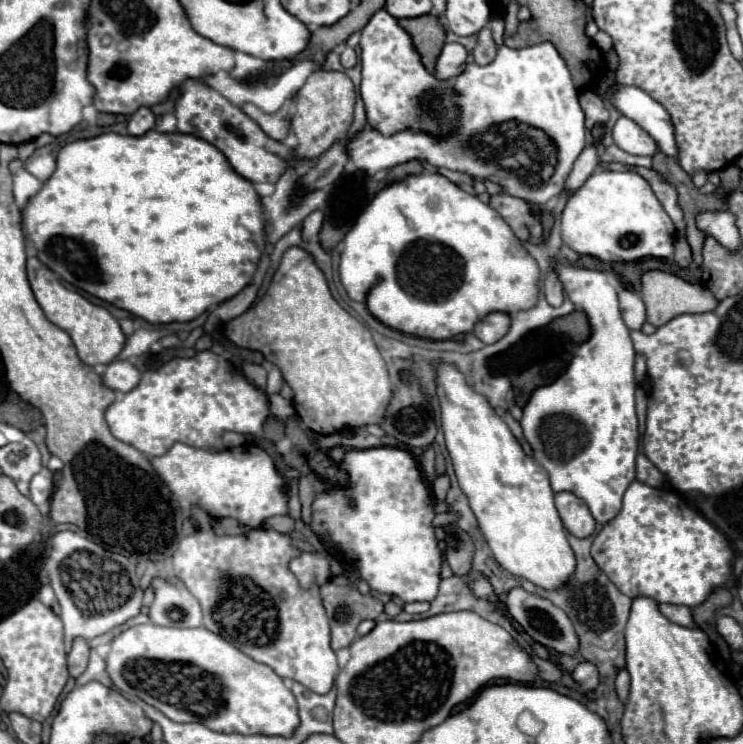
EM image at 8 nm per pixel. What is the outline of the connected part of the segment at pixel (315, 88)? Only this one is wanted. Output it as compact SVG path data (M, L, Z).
M316 70L306 84L298 90L298 104L296 114L290 122L292 132L298 136L298 154L302 158L318 158L324 154L334 142L342 142L348 138L348 128L354 120L354 104L356 104L356 90L352 80L344 72L326 72Z

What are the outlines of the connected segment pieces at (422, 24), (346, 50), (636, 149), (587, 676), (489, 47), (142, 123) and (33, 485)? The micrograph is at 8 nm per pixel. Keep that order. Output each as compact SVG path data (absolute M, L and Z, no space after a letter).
M418 16L418 18L404 18L400 24L410 32L414 38L414 46L422 54L424 66L434 72L436 60L442 52L442 46L446 44L446 30L442 22L436 16Z
M340 44L336 50L338 50L340 58L342 58L342 66L344 66L344 68L352 68L352 66L356 64L356 60L358 60L358 58L356 58L356 52L354 52L348 44Z
M620 116L618 122L614 124L612 140L618 148L622 148L628 154L654 156L654 152L658 150L654 138L644 128L640 128L634 120L630 120L626 116Z
M580 662L574 670L572 670L572 680L584 690L584 692L592 692L598 686L598 668L592 662Z
M486 26L480 34L478 34L478 46L476 46L476 50L472 52L472 56L474 56L474 62L476 64L490 64L492 60L494 60L494 56L496 56L496 44L494 44L494 40L492 40L492 32L490 32L490 28Z
M140 108L134 112L128 120L128 134L130 136L142 136L154 128L154 114L150 108Z
M40 472L32 478L30 482L30 498L34 504L48 502L54 492L54 474L50 472Z

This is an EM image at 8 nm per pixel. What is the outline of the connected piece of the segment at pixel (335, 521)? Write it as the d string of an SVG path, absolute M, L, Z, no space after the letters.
M338 446L332 448L328 454L348 474L348 486L346 488L334 486L330 492L316 496L312 506L314 512L310 528L314 532L330 534L330 538L338 542L342 548L342 556L336 558L342 558L348 566L358 568L362 578L370 584L370 588L390 596L398 596L404 602L432 602L438 592L442 552L438 548L434 528L430 524L434 518L430 490L424 484L412 454L388 446L368 450L344 450Z

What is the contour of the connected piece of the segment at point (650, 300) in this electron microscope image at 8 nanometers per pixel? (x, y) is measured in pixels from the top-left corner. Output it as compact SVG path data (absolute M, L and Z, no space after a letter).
M650 270L642 276L642 290L640 296L646 304L646 320L650 324L664 326L668 320L672 320L674 316L680 314L694 314L694 312L710 312L718 306L718 300L714 298L714 294L704 288L704 286L690 286L690 282L668 274L668 272L660 272L660 270Z

